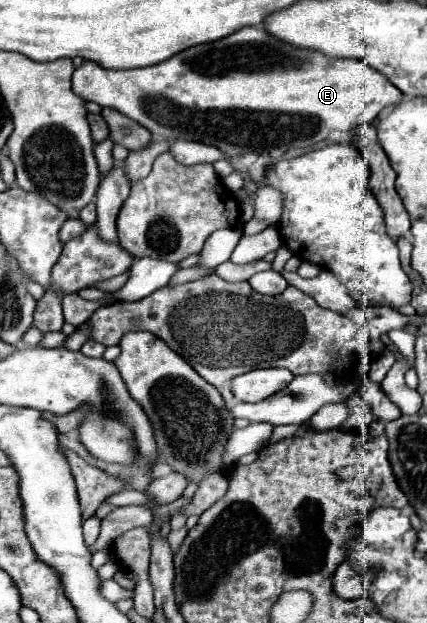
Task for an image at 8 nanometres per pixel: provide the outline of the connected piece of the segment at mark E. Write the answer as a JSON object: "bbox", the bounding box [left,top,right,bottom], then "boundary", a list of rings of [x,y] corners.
{"bbox":[72,28,402,156],"boundary":[[[242,28],[218,42],[194,46],[178,52],[174,58],[158,66],[134,70],[104,70],[94,62],[84,62],[72,76],[74,94],[100,106],[116,108],[128,118],[136,120],[152,132],[154,138],[164,140],[196,140],[220,148],[228,156],[242,156],[246,152],[266,154],[272,148],[308,148],[326,140],[330,132],[350,132],[362,124],[372,122],[382,108],[402,100],[378,70],[356,58],[326,58],[316,50],[292,46],[274,38],[264,28]]]}

